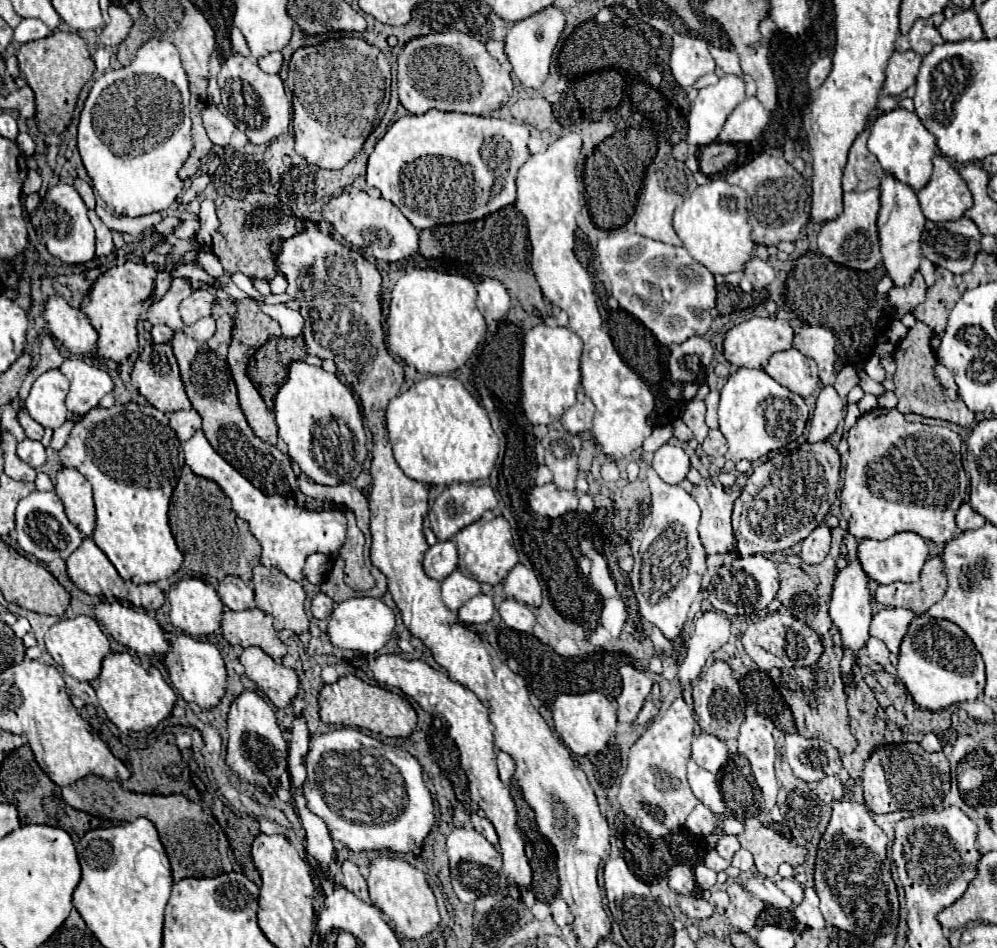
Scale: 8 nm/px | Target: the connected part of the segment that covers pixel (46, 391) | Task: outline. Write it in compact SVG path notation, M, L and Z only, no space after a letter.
M47 370L41 374L25 400L25 408L33 420L43 428L59 428L67 420L65 396L69 392L69 380L59 370Z

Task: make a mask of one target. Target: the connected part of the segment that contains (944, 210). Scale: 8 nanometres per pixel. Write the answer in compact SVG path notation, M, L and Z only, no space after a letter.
M943 156L933 158L931 180L917 192L917 196L925 218L933 222L957 220L967 208L973 206L965 180Z

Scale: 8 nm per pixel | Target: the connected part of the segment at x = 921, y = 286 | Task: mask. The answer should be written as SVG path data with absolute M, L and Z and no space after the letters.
M915 272L915 276L913 276L913 280L911 280L909 286L905 286L905 288L893 286L889 290L887 298L897 308L897 314L901 318L903 314L911 312L913 308L917 308L925 300L925 290L927 290L927 286L925 286L923 276L919 272Z

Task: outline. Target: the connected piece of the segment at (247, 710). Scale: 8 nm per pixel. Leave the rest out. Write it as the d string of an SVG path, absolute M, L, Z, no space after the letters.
M243 690L229 708L227 730L227 764L231 770L243 782L253 782L261 788L275 786L281 774L287 772L287 742L281 734L271 706L255 690Z

